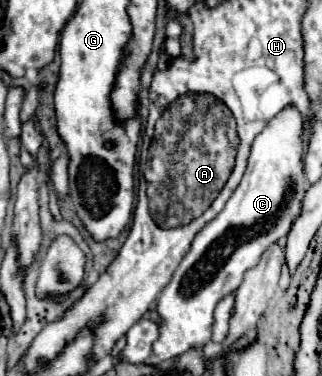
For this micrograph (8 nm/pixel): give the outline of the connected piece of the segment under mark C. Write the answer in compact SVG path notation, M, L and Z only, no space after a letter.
M287 106L269 126L255 138L247 172L233 192L223 212L209 222L193 240L189 254L177 266L171 282L161 290L159 338L153 344L153 354L161 360L175 358L189 348L205 346L211 340L213 310L219 300L233 294L245 272L253 268L269 242L287 236L293 218L301 212L301 198L305 196L303 176L303 116L293 106Z

